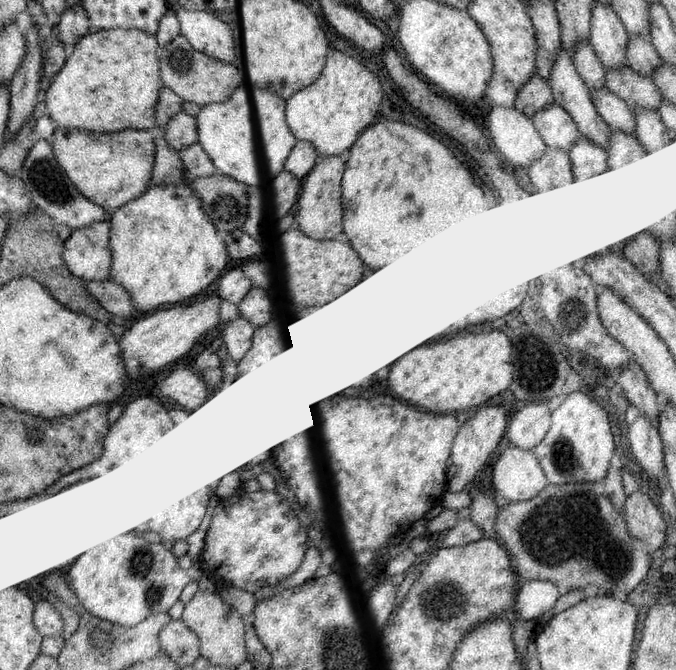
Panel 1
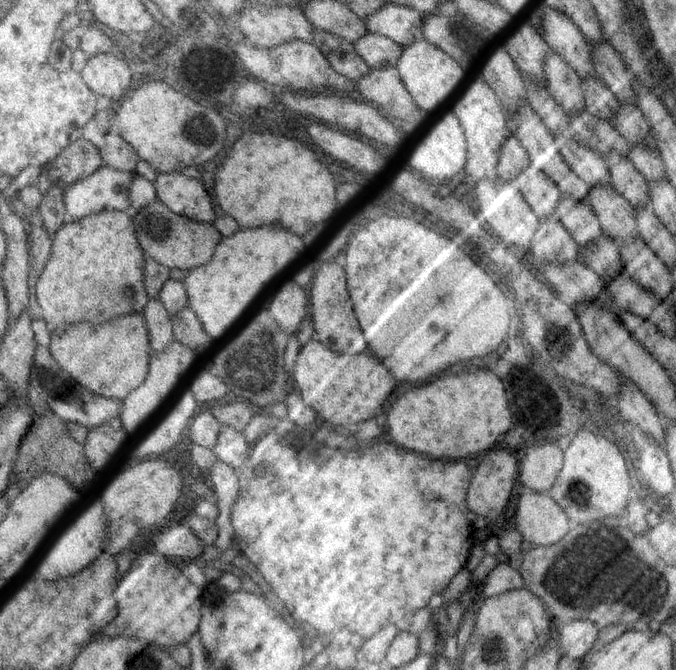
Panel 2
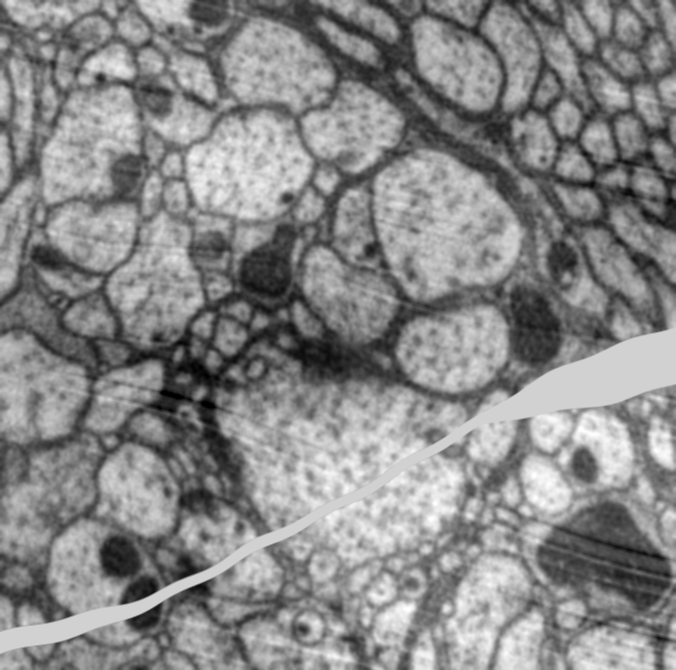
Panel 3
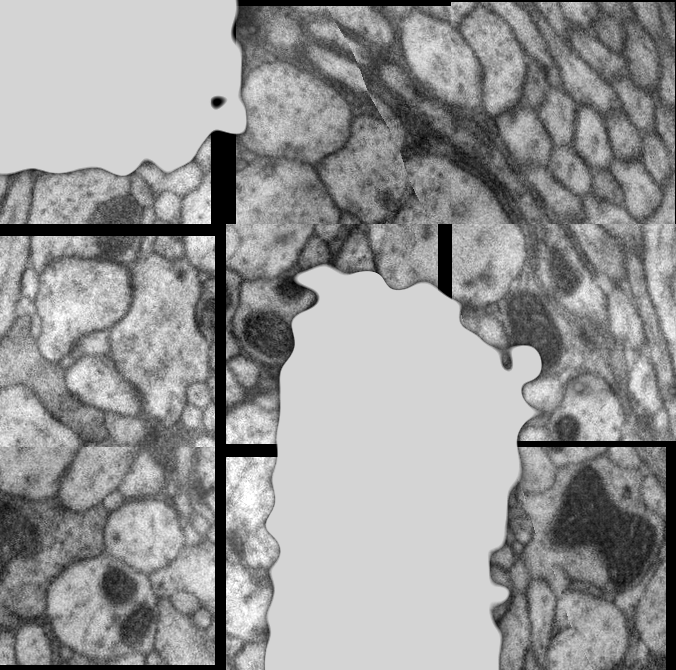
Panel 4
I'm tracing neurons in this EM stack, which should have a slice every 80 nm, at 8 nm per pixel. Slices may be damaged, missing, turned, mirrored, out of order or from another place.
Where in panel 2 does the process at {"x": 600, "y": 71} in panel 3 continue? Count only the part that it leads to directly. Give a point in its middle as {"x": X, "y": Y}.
{"x": 587, "y": 165}

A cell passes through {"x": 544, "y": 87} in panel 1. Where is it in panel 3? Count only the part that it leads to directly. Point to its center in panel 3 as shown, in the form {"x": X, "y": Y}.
{"x": 547, "y": 92}

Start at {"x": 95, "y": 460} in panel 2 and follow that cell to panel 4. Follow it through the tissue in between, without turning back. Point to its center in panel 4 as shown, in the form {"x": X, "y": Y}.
{"x": 95, "y": 381}

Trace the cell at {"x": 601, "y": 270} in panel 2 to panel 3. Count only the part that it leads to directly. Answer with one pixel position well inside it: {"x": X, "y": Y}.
{"x": 613, "y": 183}

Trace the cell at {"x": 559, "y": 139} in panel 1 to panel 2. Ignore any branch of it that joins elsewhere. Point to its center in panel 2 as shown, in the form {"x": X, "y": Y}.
{"x": 541, "y": 193}

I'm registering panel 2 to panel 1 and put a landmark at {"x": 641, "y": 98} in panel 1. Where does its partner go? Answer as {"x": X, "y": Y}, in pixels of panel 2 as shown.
{"x": 616, "y": 158}

